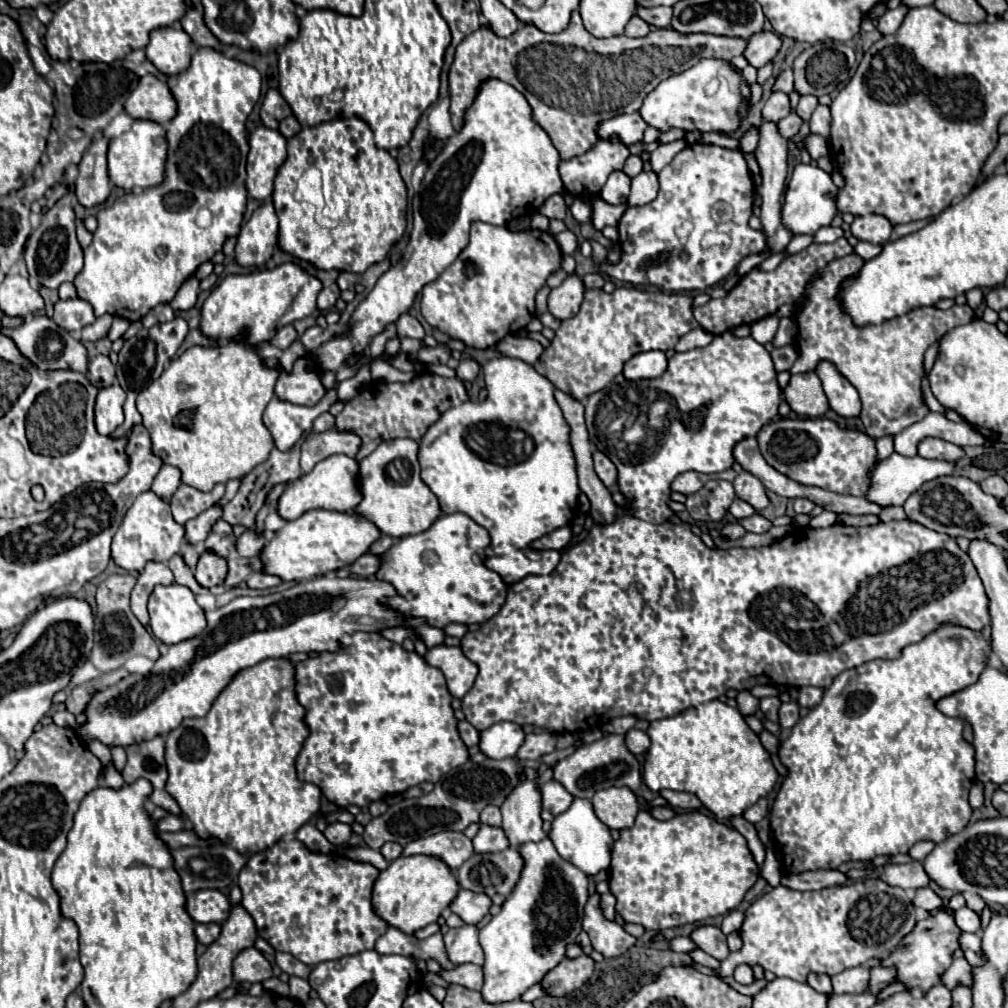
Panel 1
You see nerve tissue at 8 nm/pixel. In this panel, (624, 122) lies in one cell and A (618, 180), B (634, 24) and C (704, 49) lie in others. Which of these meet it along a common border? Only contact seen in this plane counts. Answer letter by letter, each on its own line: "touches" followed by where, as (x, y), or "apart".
A: apart
B: apart
C: touches (614, 117)

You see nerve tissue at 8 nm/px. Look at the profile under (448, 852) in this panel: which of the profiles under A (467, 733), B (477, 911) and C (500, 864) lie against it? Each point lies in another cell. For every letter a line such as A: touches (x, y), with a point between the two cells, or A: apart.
A: apart
B: apart
C: touches (464, 861)

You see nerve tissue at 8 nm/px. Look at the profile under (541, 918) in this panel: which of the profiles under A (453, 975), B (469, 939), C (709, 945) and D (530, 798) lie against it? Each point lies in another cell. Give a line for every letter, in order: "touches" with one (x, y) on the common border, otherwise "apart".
A: touches (483, 978)
B: touches (480, 946)
C: apart
D: touches (533, 841)

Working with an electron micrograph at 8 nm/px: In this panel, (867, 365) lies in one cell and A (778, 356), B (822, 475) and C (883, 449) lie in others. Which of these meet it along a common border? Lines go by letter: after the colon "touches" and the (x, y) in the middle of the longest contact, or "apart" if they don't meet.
A: touches (797, 356)
B: touches (870, 435)
C: touches (884, 435)

